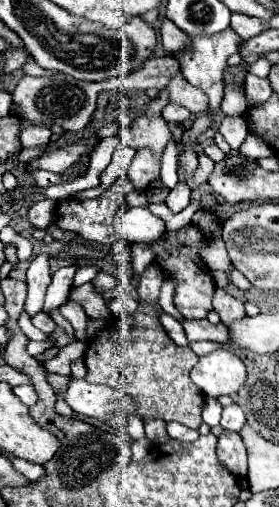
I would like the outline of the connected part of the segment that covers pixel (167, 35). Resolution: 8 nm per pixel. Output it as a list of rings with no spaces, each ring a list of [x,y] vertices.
[[[170,19],[162,21],[162,29],[160,29],[160,37],[162,37],[162,45],[168,53],[176,53],[182,49],[182,45],[188,45],[188,37],[182,29],[178,29]]]

